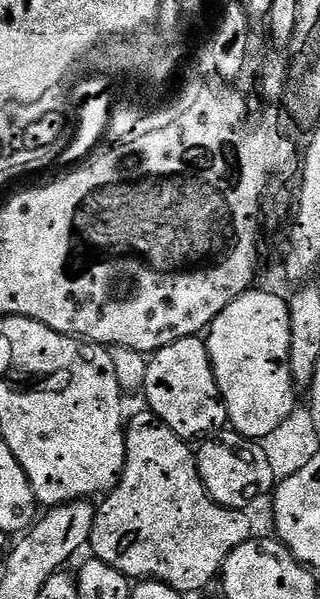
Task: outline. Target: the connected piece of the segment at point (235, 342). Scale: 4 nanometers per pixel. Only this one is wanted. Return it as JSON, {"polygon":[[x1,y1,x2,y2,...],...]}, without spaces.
{"polygon":[[251,288,243,296,231,300,207,331,207,345,209,359,215,372,217,387,221,399,225,402,228,425,234,426,236,433,242,438,262,440,270,436,271,432,291,416,293,410,298,409,298,387,293,385,291,376,291,316,289,303,277,294,268,294,265,290]]}

